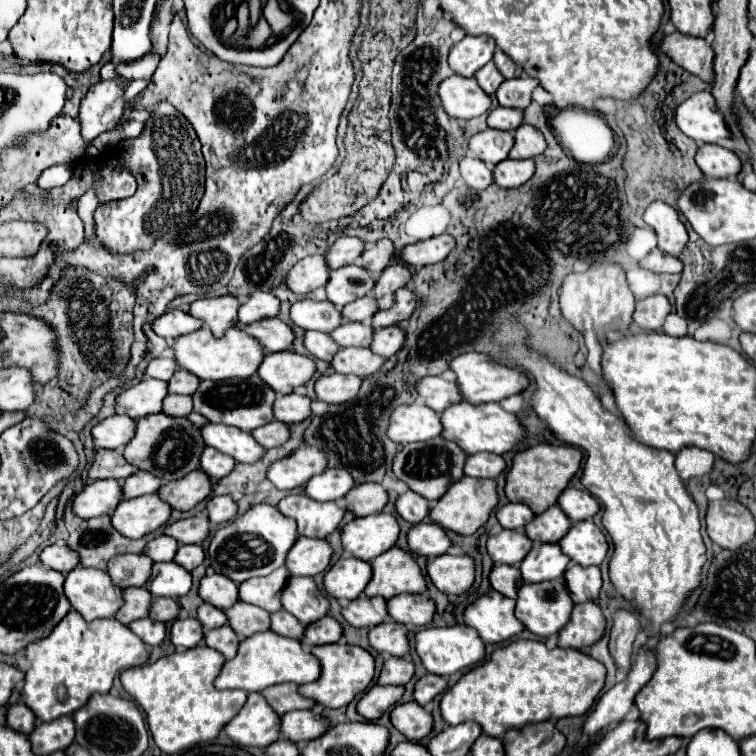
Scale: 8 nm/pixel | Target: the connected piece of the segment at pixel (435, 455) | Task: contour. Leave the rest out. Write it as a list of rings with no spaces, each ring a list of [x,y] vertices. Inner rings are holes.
[[[437,436],[425,442],[413,442],[403,446],[399,456],[393,460],[393,472],[413,492],[421,494],[427,500],[439,500],[449,490],[451,484],[463,478],[465,460],[467,460],[467,454],[455,442],[445,440],[443,436]]]

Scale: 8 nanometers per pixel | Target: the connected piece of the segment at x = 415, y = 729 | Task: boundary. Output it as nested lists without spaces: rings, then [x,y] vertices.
[[[417,702],[395,706],[391,712],[391,722],[401,734],[405,734],[413,742],[423,740],[433,730],[433,716],[425,712]]]

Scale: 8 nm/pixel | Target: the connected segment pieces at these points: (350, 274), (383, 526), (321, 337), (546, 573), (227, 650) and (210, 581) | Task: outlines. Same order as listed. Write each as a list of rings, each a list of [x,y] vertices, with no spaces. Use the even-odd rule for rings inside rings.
[[[343,266],[331,272],[331,280],[327,284],[327,298],[343,308],[345,304],[367,296],[375,288],[375,278],[361,266]]]
[[[385,512],[355,518],[341,532],[343,548],[365,562],[387,552],[397,542],[397,536],[399,524],[393,514]]]
[[[307,332],[305,348],[311,352],[311,356],[321,358],[325,362],[331,362],[333,356],[339,352],[339,344],[329,334],[323,332]]]
[[[533,544],[519,568],[525,582],[543,582],[561,578],[569,560],[571,558],[561,552],[559,544]]]
[[[227,624],[221,628],[205,632],[205,644],[211,646],[213,650],[219,650],[227,660],[235,658],[239,642],[241,642],[241,638]]]
[[[211,574],[205,576],[199,584],[199,596],[203,602],[213,604],[221,610],[231,608],[239,598],[237,598],[237,586],[233,580],[227,580],[223,574]]]

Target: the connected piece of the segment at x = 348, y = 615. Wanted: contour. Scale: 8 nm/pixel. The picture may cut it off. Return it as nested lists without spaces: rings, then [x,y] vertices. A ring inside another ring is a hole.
[[[365,594],[351,600],[347,608],[343,608],[345,620],[355,628],[373,628],[385,620],[389,620],[387,600],[385,598],[367,598]]]

